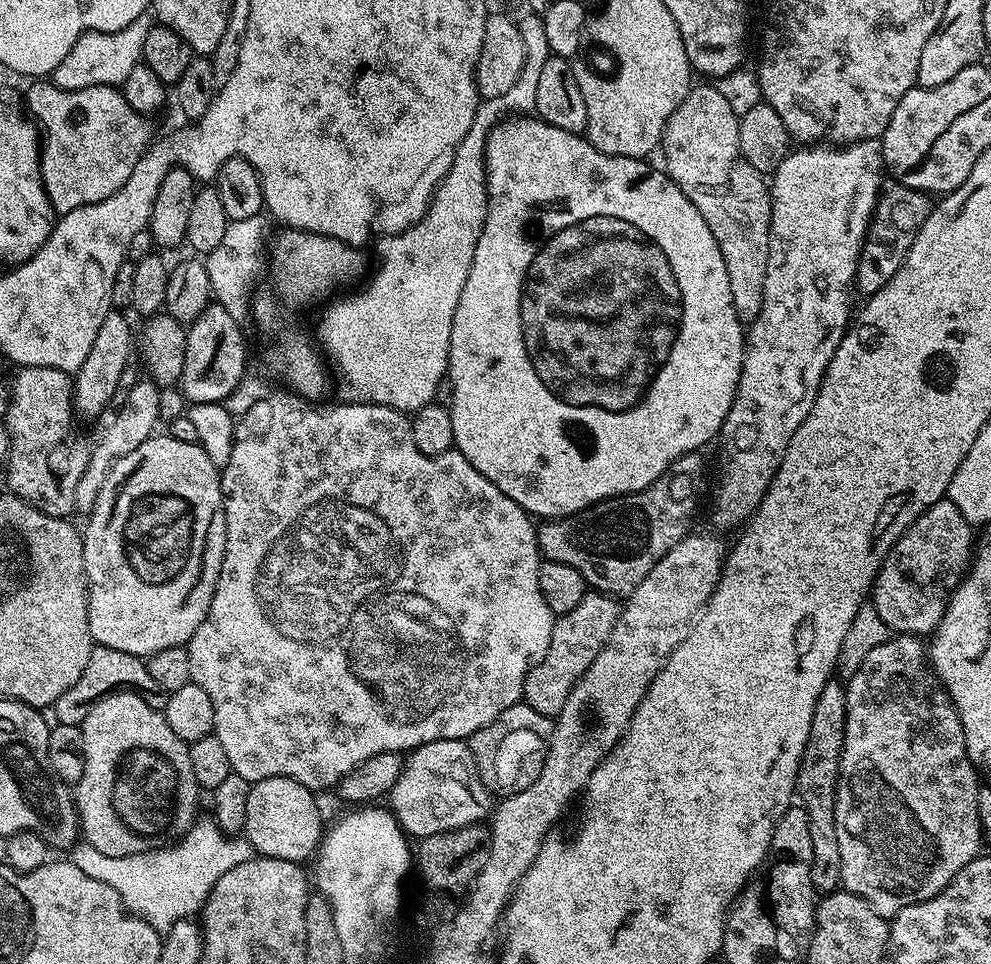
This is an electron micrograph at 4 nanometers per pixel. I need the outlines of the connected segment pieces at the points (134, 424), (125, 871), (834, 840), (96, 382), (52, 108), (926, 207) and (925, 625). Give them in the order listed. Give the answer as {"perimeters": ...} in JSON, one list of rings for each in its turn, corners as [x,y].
{"perimeters":[[[[140,378],[134,388],[127,395],[126,402],[122,407],[115,409],[112,421],[104,428],[104,433],[100,436],[100,441],[91,445],[92,454],[88,459],[85,473],[78,480],[78,490],[74,492],[74,502],[76,503],[76,512],[82,514],[90,514],[94,510],[94,502],[98,502],[98,494],[102,494],[102,486],[106,486],[106,478],[110,478],[110,470],[114,470],[114,466],[118,466],[118,462],[122,458],[126,458],[126,454],[130,454],[130,450],[138,450],[138,446],[142,446],[142,442],[146,442],[157,431],[156,424],[161,423],[158,414],[158,398],[160,397],[160,385],[151,378]]],[[[204,818],[197,819],[196,823],[192,826],[192,829],[190,829],[183,838],[177,840],[176,843],[169,844],[166,848],[155,848],[149,852],[143,852],[142,854],[111,856],[110,854],[102,854],[102,850],[94,850],[94,846],[90,846],[86,842],[77,843],[70,852],[70,859],[72,863],[78,866],[78,870],[82,870],[86,874],[90,874],[90,878],[98,878],[98,882],[106,882],[110,886],[114,886],[114,890],[118,890],[118,894],[124,900],[124,907],[127,908],[128,911],[134,912],[136,915],[141,916],[141,918],[143,918],[146,922],[150,922],[150,926],[154,926],[156,931],[161,934],[167,933],[168,929],[174,926],[174,922],[195,917],[197,913],[203,909],[204,903],[208,901],[208,896],[215,890],[218,881],[221,880],[221,878],[230,870],[234,870],[237,866],[239,866],[239,864],[245,864],[248,860],[253,859],[253,856],[254,853],[248,840],[243,838],[230,838],[229,833],[224,832],[212,818],[207,818],[207,820],[204,820]]],[[[833,678],[826,686],[822,686],[822,694],[818,694],[814,702],[814,714],[810,714],[810,738],[806,738],[806,750],[802,750],[795,791],[810,822],[810,850],[812,851],[810,878],[817,893],[820,894],[835,892],[841,887],[842,850],[838,850],[836,783],[840,773],[845,734],[846,688],[839,679]]],[[[108,310],[101,315],[100,325],[98,326],[98,338],[94,338],[94,346],[90,346],[90,354],[86,354],[86,362],[74,373],[74,383],[72,386],[72,402],[77,413],[84,416],[100,416],[104,411],[109,411],[110,402],[114,390],[117,389],[118,378],[130,363],[130,357],[134,352],[134,332],[128,325],[128,320],[124,317],[125,313],[120,310]]],[[[44,78],[33,79],[29,84],[32,85],[28,88],[26,112],[42,129],[40,169],[53,212],[63,214],[70,210],[78,210],[78,206],[102,202],[102,198],[110,198],[110,194],[122,190],[138,158],[142,158],[144,151],[153,143],[153,121],[134,110],[134,106],[126,102],[123,91],[111,84],[86,86],[82,90],[66,90]]],[[[895,182],[883,185],[879,200],[876,201],[876,211],[872,223],[868,225],[868,237],[864,239],[864,245],[860,251],[860,261],[856,271],[856,283],[854,285],[861,297],[873,296],[878,290],[894,278],[896,271],[902,266],[922,222],[931,214],[934,207],[929,193],[919,192],[913,188],[907,188]]],[[[945,498],[934,502],[934,506],[927,508],[904,531],[904,536],[898,538],[896,545],[888,551],[884,565],[878,570],[870,593],[871,606],[893,633],[924,638],[936,631],[937,626],[940,625],[940,619],[944,617],[950,589],[960,585],[960,581],[964,579],[970,567],[970,561],[974,555],[972,533],[974,533],[973,526],[959,512],[954,502]]]]}

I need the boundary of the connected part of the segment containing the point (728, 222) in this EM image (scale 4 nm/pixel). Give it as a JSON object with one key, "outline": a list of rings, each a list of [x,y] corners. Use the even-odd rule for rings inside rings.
{"outline":[[[697,83],[686,94],[682,106],[670,114],[664,127],[662,153],[664,152],[663,171],[675,182],[698,206],[698,214],[706,218],[706,226],[710,226],[710,234],[714,234],[714,242],[718,242],[718,250],[722,250],[722,258],[726,262],[726,274],[730,274],[730,298],[734,298],[734,310],[740,323],[747,326],[753,324],[762,310],[764,287],[766,286],[766,262],[768,261],[768,243],[770,242],[770,222],[772,221],[772,193],[767,179],[742,154],[742,146],[738,142],[738,126],[740,117],[734,114],[730,102],[722,98],[722,94],[711,83]]]}

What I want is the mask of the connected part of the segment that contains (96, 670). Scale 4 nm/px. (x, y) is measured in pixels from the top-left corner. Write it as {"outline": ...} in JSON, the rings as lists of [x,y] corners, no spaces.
{"outline":[[[99,646],[93,647],[90,654],[90,662],[86,662],[86,670],[82,670],[82,678],[62,694],[54,705],[56,711],[56,724],[78,724],[81,725],[88,713],[88,707],[96,703],[101,697],[114,691],[133,692],[140,696],[150,706],[163,710],[169,698],[169,692],[162,690],[158,682],[154,682],[147,663],[141,657],[134,654],[126,654],[122,650],[110,650]]]}

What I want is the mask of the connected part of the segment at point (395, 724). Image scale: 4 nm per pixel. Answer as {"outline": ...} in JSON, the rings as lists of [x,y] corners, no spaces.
{"outline":[[[339,402],[333,408],[316,408],[320,406],[304,406],[299,412],[292,408],[289,412],[284,412],[281,416],[276,416],[264,428],[261,436],[248,436],[237,439],[234,450],[230,454],[230,462],[220,473],[220,489],[224,495],[224,517],[226,518],[226,550],[222,558],[222,570],[218,574],[218,582],[214,590],[214,598],[210,602],[210,610],[198,626],[198,630],[192,639],[188,641],[186,647],[190,654],[190,678],[192,683],[202,686],[206,694],[210,694],[210,702],[214,705],[214,726],[213,733],[222,742],[222,747],[226,749],[226,758],[230,758],[230,766],[233,773],[241,775],[242,778],[255,782],[262,778],[271,776],[289,776],[294,778],[294,782],[302,782],[302,786],[313,790],[320,788],[335,789],[342,779],[354,766],[366,762],[374,754],[383,752],[398,752],[401,754],[411,753],[414,748],[421,748],[424,744],[429,744],[435,740],[462,740],[467,741],[482,726],[494,722],[502,710],[510,706],[521,703],[524,695],[524,683],[534,666],[546,658],[546,650],[550,646],[552,637],[552,625],[554,617],[550,606],[546,606],[546,598],[542,598],[542,590],[538,586],[538,570],[542,563],[540,555],[540,543],[536,540],[538,531],[533,517],[523,512],[494,482],[482,478],[470,462],[458,451],[443,452],[437,456],[427,456],[414,446],[412,437],[412,421],[397,408],[392,408],[388,404],[366,404],[363,402]]]}

